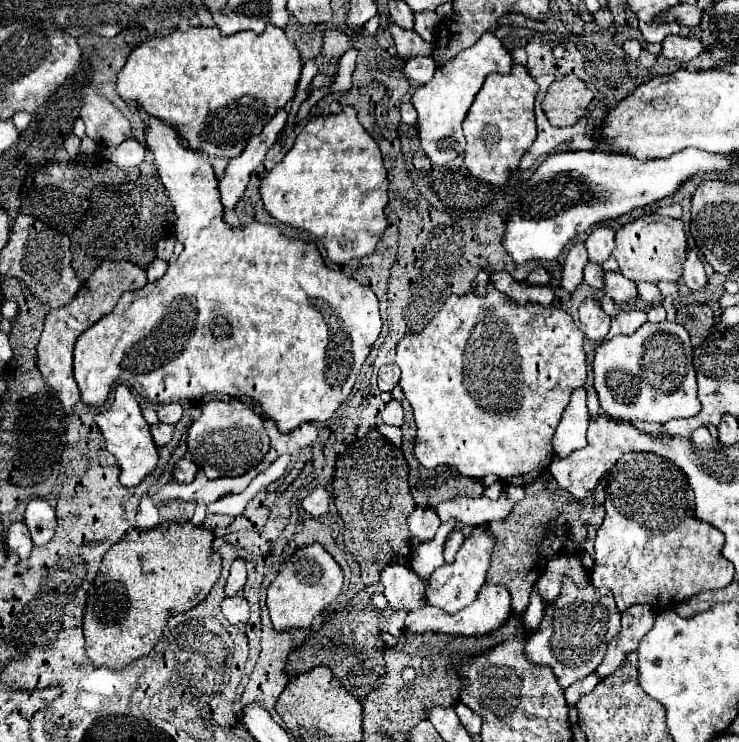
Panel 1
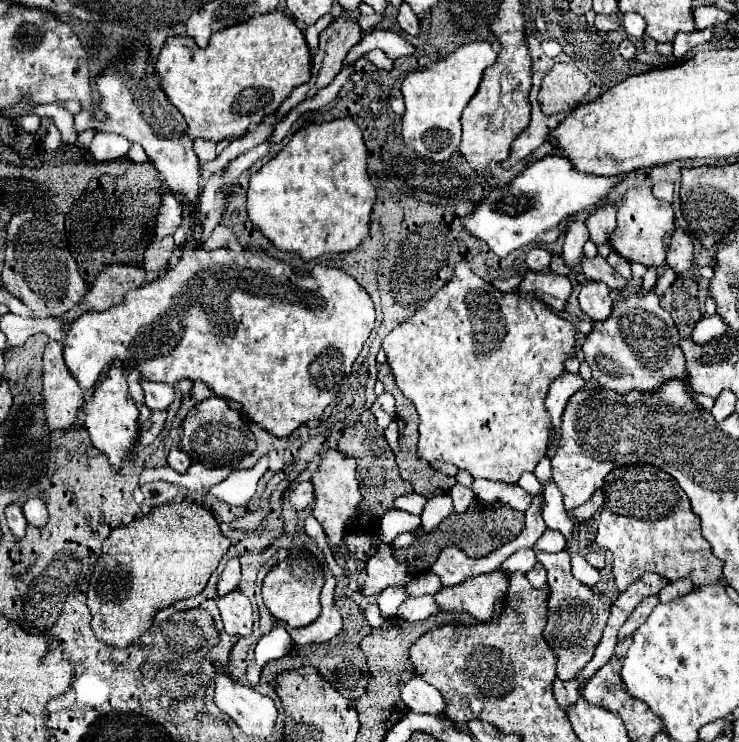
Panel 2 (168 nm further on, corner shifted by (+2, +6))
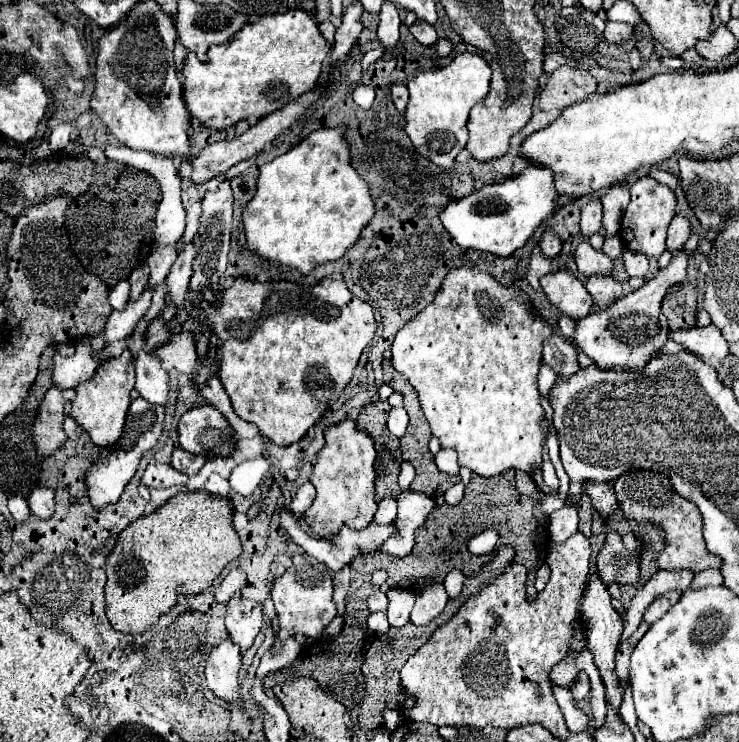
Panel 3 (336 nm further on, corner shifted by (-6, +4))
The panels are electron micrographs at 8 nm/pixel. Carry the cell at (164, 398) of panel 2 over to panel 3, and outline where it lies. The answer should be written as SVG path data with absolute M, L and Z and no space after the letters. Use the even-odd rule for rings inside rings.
M140 350L136 360L134 390L150 404L166 404L168 400L168 372L160 368L160 358L152 352Z

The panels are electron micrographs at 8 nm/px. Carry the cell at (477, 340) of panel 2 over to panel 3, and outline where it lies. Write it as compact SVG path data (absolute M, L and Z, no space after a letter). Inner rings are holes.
M452 268L446 274L444 284L440 286L436 298L418 316L408 320L398 330L394 344L392 344L392 366L414 384L418 398L420 398L420 404L422 404L422 410L426 414L426 420L432 428L432 436L436 436L440 440L442 448L454 448L458 452L458 464L468 466L478 476L496 476L496 474L502 474L510 468L530 472L532 464L538 464L538 466L542 464L540 418L544 418L544 410L542 410L540 400L538 400L540 392L538 392L536 382L538 382L538 370L542 364L542 342L552 334L552 326L544 318L532 318L528 314L528 306L530 306L530 298L520 288L506 288L506 286L498 284L488 272L482 272L478 268Z

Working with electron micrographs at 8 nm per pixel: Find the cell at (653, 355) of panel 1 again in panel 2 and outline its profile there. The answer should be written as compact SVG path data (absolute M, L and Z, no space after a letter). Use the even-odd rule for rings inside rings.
M654 292L646 296L630 296L620 300L610 318L604 322L596 322L594 330L586 336L582 344L584 360L592 368L592 378L604 390L614 390L618 394L630 394L632 390L638 392L654 392L666 384L666 380L682 380L686 384L688 396L702 408L712 410L714 400L702 394L696 394L688 386L688 372L686 372L686 358L680 350L680 334L672 320L672 316L660 308L658 298Z

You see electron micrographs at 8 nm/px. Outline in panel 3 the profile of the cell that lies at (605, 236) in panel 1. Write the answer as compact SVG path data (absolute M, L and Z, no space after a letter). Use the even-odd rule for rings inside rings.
M612 186L604 196L602 196L602 206L604 206L604 218L602 218L602 228L604 234L616 236L620 232L620 220L624 216L624 208L630 202L630 192L628 186Z

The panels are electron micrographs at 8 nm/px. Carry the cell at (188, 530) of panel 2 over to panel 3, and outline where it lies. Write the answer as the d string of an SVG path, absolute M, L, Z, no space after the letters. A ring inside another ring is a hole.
M204 490L182 492L170 498L150 516L134 520L118 534L118 542L108 556L106 572L106 612L112 626L120 632L140 634L148 630L162 614L166 614L180 594L200 594L212 586L224 566L242 552L240 538L232 526L232 504L224 496L212 496Z

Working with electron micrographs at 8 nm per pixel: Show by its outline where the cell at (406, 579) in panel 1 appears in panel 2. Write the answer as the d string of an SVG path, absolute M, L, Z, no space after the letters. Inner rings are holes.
M388 544L378 546L376 554L366 562L366 572L368 572L368 578L362 586L364 594L378 594L388 586L392 588L406 586L414 578L408 564L394 558L392 546Z

